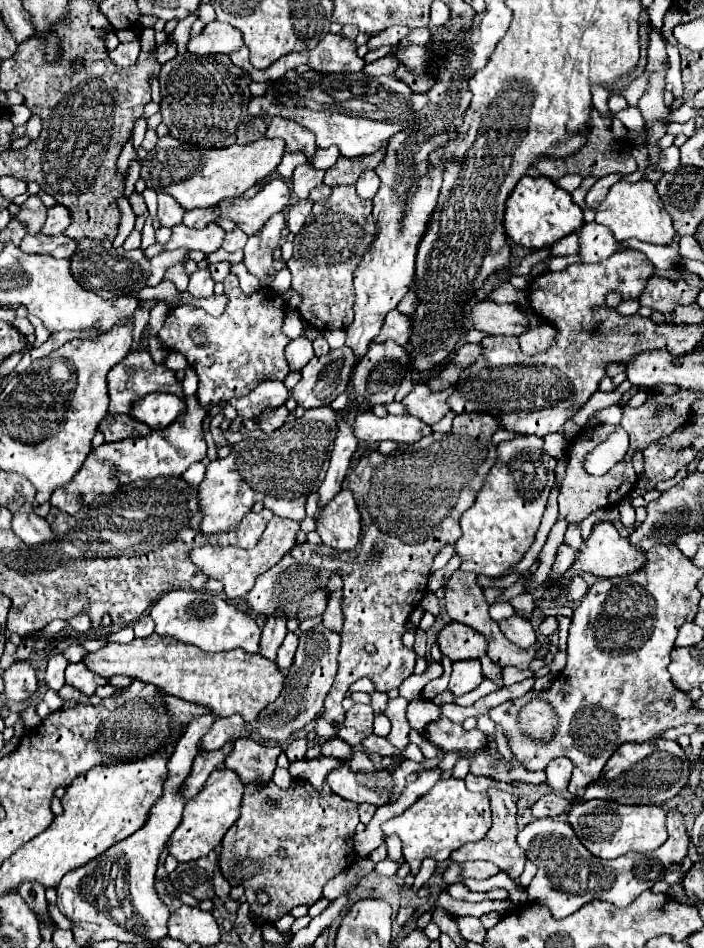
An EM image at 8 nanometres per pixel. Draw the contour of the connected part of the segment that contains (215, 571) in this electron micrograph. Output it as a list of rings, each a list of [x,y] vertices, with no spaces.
[[[274,516],[262,538],[258,540],[258,544],[250,550],[244,548],[236,548],[236,546],[226,546],[226,548],[214,548],[214,546],[202,546],[190,552],[192,562],[204,572],[208,574],[208,578],[220,580],[224,584],[224,592],[228,598],[244,598],[252,588],[254,588],[254,580],[264,574],[266,570],[270,570],[272,566],[276,566],[282,556],[296,544],[296,532],[300,530],[300,522],[290,520],[290,518],[280,518]]]

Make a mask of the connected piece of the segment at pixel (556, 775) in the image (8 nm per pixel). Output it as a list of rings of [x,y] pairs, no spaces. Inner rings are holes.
[[[554,758],[548,766],[546,766],[546,782],[554,788],[554,790],[564,790],[570,782],[570,774],[572,774],[572,762],[568,758]]]

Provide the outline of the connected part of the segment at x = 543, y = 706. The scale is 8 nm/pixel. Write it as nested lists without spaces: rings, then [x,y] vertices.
[[[532,700],[520,712],[520,722],[522,722],[524,732],[528,732],[532,738],[540,740],[540,738],[548,738],[552,734],[556,718],[544,700]]]

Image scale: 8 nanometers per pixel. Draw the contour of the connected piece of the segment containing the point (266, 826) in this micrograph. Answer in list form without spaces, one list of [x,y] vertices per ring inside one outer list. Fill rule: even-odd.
[[[294,780],[288,790],[280,790],[274,782],[266,786],[246,786],[240,818],[234,822],[234,826],[226,832],[222,840],[222,854],[220,854],[220,870],[222,876],[232,884],[242,884],[246,888],[246,894],[252,894],[252,910],[266,918],[268,924],[274,924],[280,916],[288,914],[294,906],[306,904],[312,906],[320,896],[322,888],[328,880],[344,872],[352,864],[352,838],[354,828],[358,826],[358,810],[354,802],[346,802],[344,798],[338,798],[326,784],[322,790],[312,788],[306,780]],[[286,848],[288,858],[280,860],[276,850]],[[264,892],[268,894],[268,902],[260,904],[256,900],[256,894]]]

